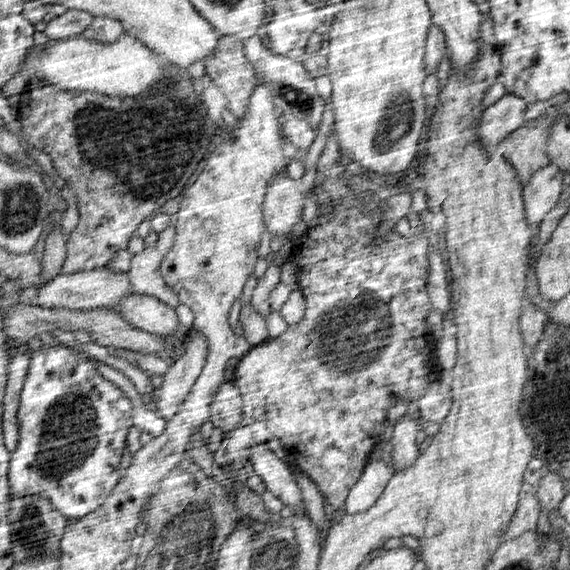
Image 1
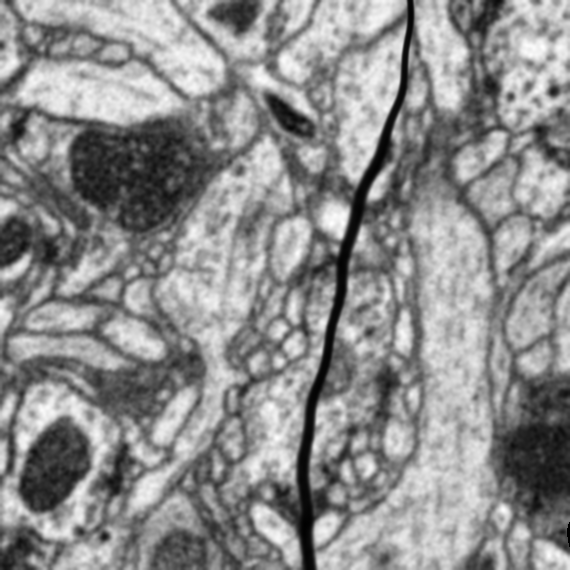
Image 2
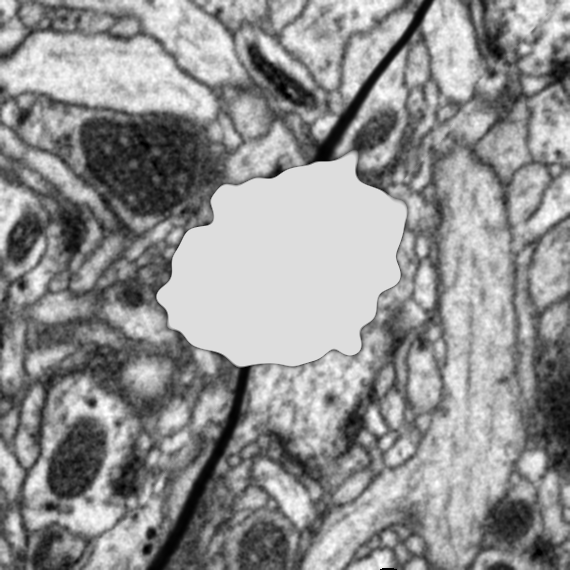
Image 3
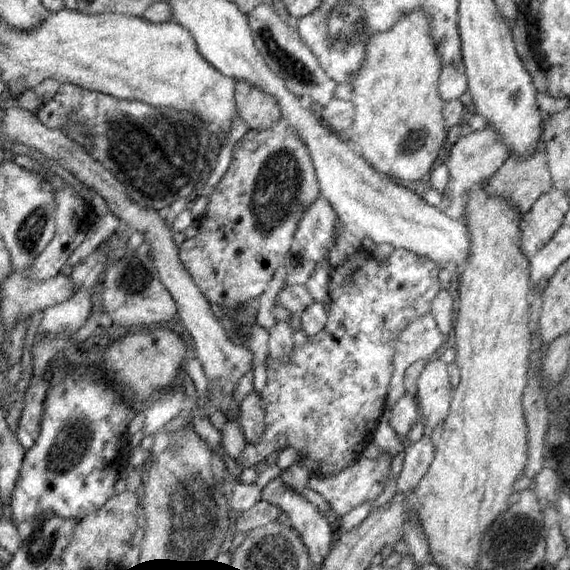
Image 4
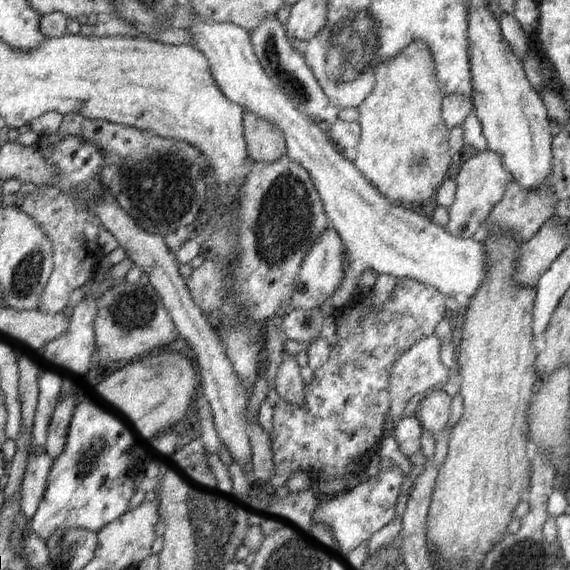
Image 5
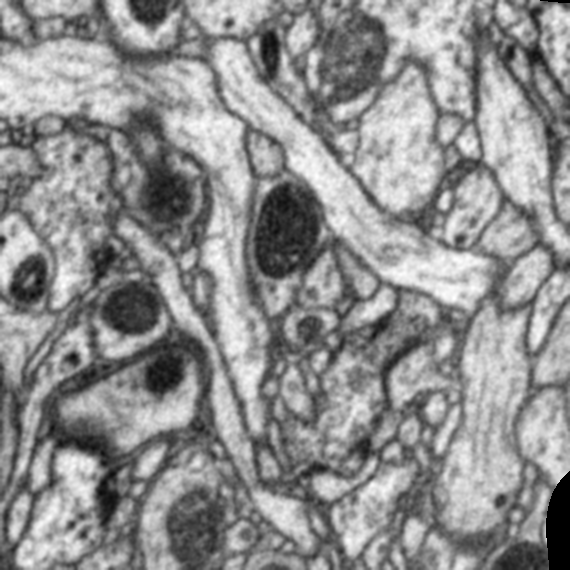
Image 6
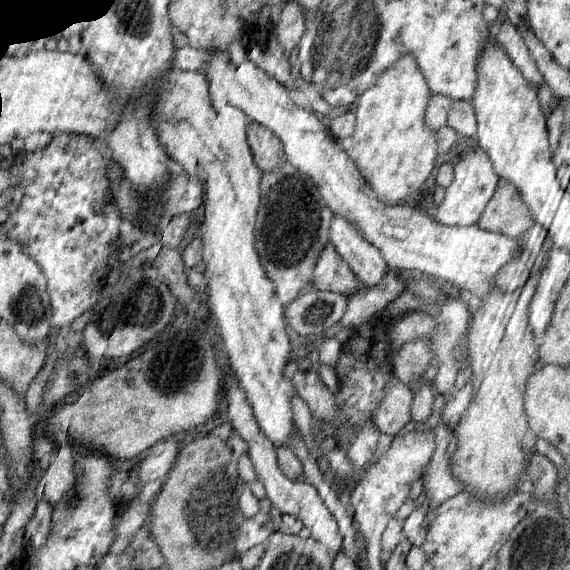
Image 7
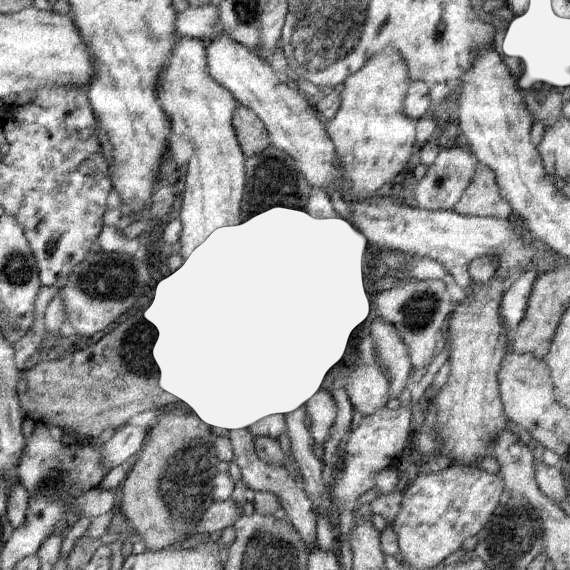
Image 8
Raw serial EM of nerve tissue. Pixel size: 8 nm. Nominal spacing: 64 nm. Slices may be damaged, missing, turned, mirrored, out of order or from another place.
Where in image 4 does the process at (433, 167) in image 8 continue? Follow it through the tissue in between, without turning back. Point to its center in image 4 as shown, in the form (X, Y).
(474, 159)

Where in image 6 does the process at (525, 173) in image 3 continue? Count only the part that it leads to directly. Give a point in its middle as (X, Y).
(525, 277)

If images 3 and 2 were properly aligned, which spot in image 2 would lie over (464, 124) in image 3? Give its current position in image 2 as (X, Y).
(446, 175)

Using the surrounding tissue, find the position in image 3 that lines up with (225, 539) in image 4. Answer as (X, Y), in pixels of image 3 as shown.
(214, 524)

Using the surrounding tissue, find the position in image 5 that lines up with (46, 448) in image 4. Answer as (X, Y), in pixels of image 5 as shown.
(70, 451)

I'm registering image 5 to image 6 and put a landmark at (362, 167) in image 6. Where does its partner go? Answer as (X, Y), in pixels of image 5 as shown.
(364, 157)

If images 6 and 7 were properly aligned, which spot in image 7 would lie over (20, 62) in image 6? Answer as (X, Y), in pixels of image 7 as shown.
(5, 80)

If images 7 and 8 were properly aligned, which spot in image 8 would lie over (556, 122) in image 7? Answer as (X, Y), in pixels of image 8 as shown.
(539, 107)

